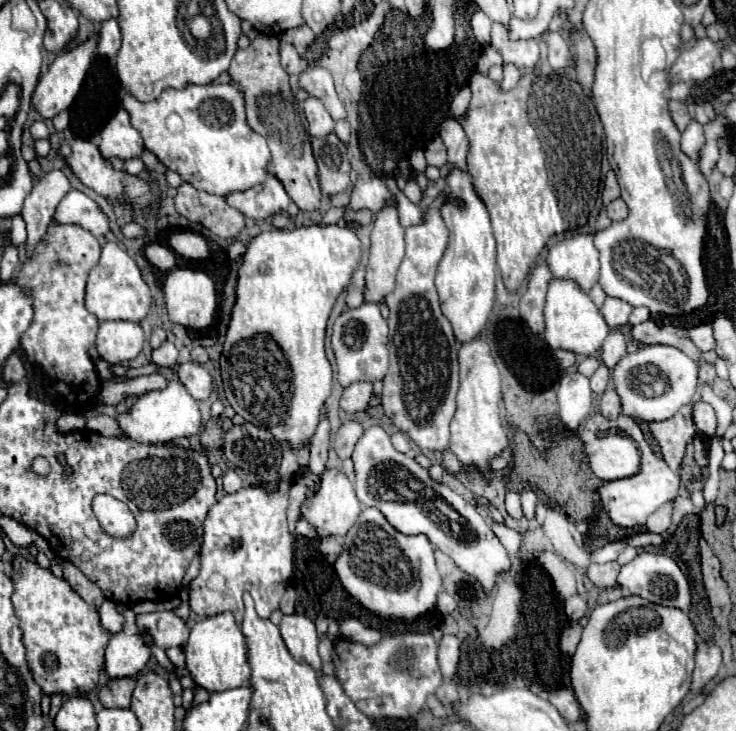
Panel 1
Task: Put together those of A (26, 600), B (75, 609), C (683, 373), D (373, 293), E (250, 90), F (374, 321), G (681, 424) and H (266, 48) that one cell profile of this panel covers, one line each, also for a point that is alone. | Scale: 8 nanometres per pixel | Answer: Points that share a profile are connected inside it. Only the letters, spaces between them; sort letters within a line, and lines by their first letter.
A B
C
D
E H
F
G

